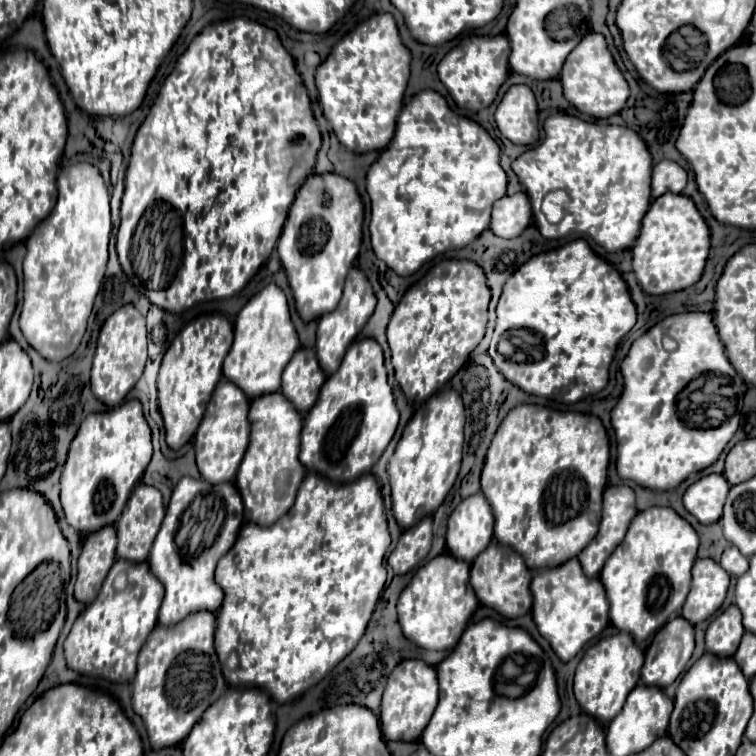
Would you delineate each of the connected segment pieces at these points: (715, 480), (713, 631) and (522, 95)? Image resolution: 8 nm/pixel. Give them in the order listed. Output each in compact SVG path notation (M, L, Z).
M708 474L686 490L684 506L700 524L714 524L722 516L728 490L730 484L722 474Z
M728 606L720 616L716 616L706 630L706 650L716 656L734 656L738 642L744 634L742 614L738 606Z
M510 86L494 114L498 130L514 144L536 144L538 134L538 106L528 86Z

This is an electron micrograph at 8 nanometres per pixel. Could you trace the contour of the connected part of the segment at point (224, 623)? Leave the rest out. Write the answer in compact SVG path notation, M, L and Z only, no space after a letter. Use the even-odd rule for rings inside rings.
M308 474L288 516L268 528L254 522L244 524L236 544L216 566L216 582L226 594L216 626L220 662L224 664L228 654L236 652L240 658L238 684L260 688L276 702L298 698L342 662L362 638L386 582L384 556L388 546L390 532L384 502L372 474L364 474L350 484L326 482L318 474Z

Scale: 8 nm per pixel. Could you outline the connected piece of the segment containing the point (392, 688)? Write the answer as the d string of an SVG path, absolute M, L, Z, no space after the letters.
M404 660L400 662L384 690L382 698L382 712L380 712L380 724L382 734L386 740L402 740L402 742L414 742L422 736L428 720L432 718L438 704L438 680L436 670L428 666L424 660Z

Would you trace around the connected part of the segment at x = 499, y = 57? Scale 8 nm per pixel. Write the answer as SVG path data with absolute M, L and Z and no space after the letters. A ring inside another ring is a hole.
M504 34L500 36L470 36L462 40L456 48L452 48L442 62L438 64L438 78L454 98L458 108L466 108L470 112L478 112L490 106L498 94L498 88L504 84L510 68L510 42Z

